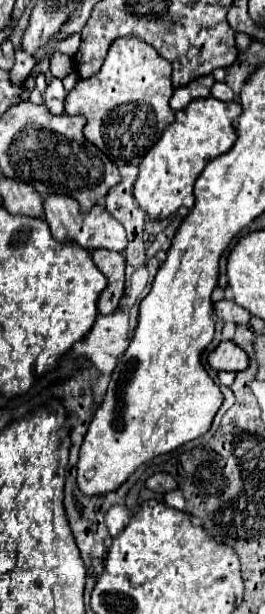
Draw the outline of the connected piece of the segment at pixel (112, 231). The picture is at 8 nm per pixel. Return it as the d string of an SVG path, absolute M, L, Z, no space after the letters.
M50 194L44 200L44 216L46 216L46 222L50 224L52 236L56 240L74 240L74 242L82 244L82 248L86 248L90 252L96 250L96 248L122 252L126 248L124 226L100 204L96 204L90 212L82 212L74 198L64 196L64 194Z

